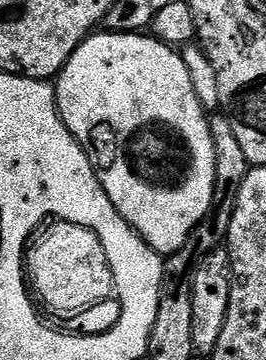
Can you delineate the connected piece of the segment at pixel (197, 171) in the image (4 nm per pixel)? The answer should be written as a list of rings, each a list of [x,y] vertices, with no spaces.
[[[92,33],[87,36],[80,47],[69,57],[69,61],[57,76],[55,87],[55,102],[59,105],[59,115],[69,129],[71,136],[78,141],[86,151],[89,161],[95,166],[95,175],[101,181],[109,201],[125,217],[125,221],[145,240],[158,255],[164,257],[175,255],[189,241],[193,229],[209,213],[209,205],[213,201],[213,181],[217,177],[217,157],[211,136],[211,119],[208,112],[202,107],[194,92],[193,81],[190,80],[189,70],[186,68],[182,54],[176,48],[161,42],[147,33],[134,35],[113,35],[110,33]]]

